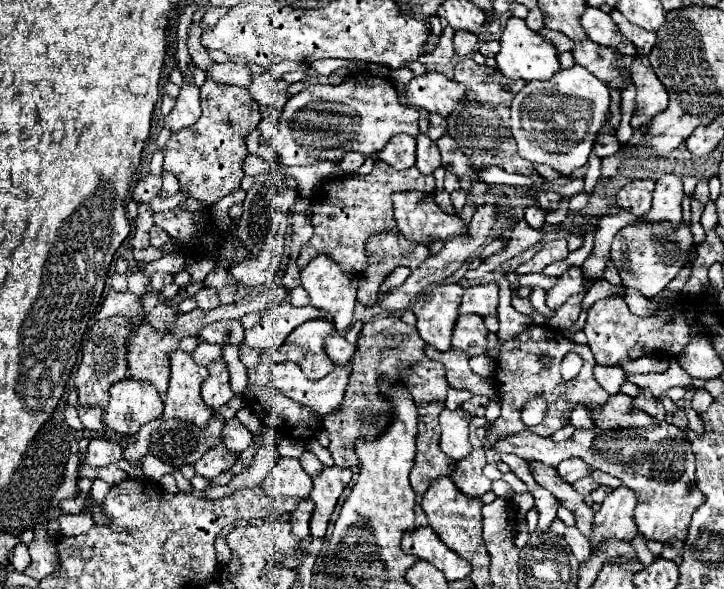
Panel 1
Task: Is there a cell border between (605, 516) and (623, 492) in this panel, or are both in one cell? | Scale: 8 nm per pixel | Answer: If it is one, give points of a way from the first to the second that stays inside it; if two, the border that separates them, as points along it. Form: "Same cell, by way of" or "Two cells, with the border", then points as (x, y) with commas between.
Same cell, by way of (615, 506)

